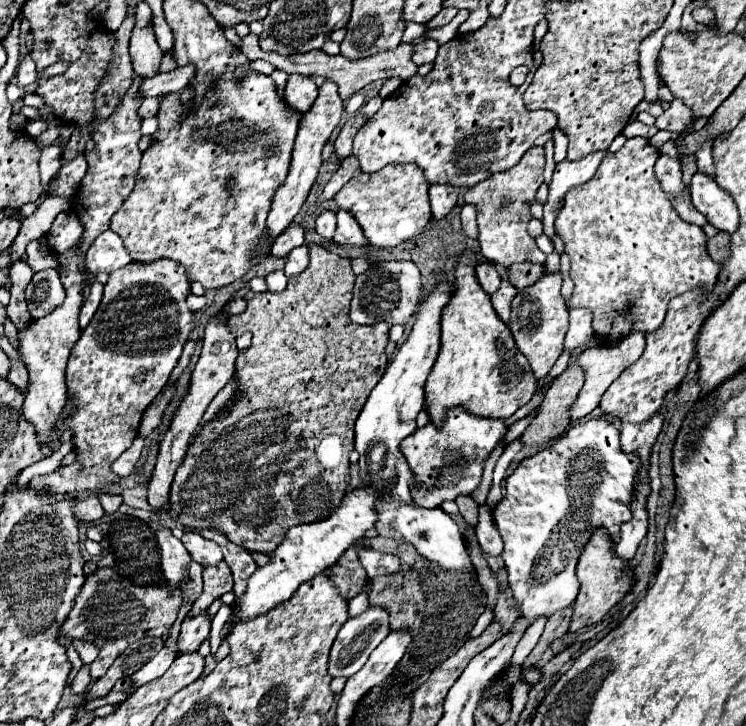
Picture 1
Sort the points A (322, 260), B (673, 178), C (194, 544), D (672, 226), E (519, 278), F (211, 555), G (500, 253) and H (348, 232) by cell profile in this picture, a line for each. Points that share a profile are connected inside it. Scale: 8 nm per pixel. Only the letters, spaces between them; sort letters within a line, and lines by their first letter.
A
B
C F
D
E
G
H

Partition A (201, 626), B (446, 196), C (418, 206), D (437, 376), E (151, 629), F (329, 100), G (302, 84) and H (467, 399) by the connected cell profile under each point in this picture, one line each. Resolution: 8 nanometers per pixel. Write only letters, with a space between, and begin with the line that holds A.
A
B
C
D H
E
F
G

